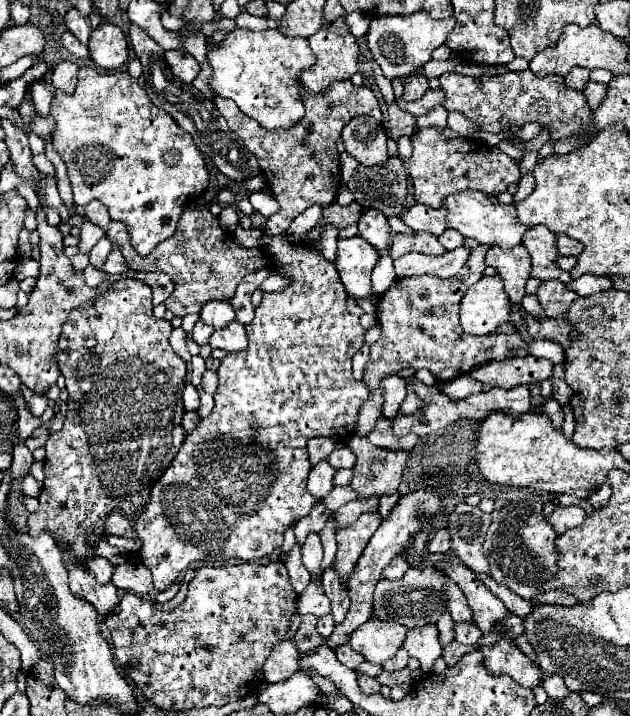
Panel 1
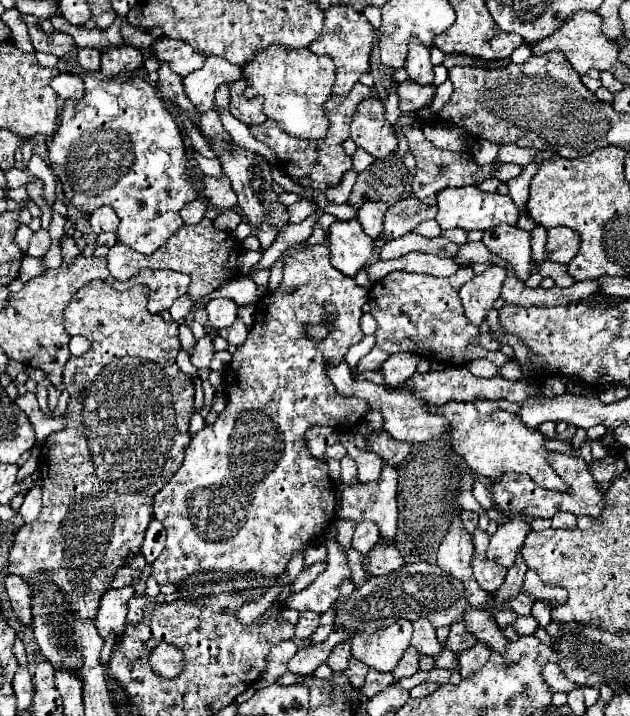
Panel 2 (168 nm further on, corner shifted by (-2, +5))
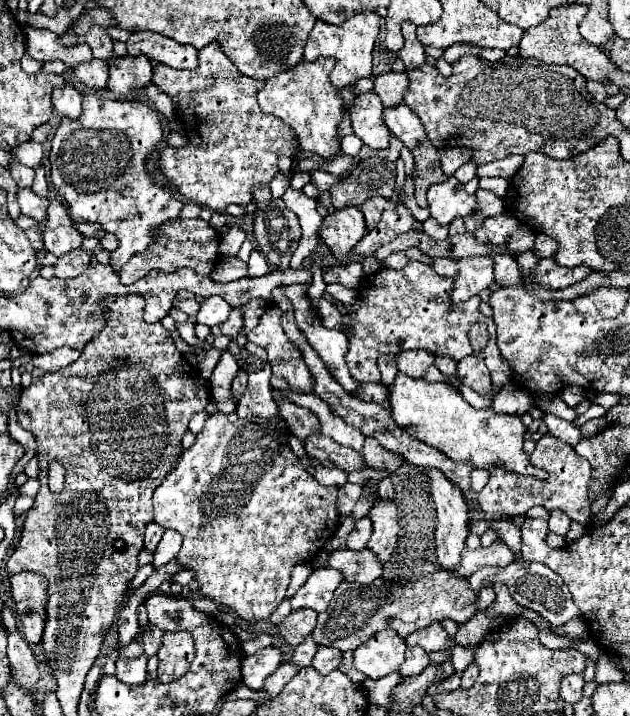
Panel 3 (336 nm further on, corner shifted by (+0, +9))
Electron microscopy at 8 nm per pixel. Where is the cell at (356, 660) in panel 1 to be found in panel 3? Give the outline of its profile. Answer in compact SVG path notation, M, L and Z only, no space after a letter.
M322 645L322 647L318 649L314 661L312 661L312 667L314 667L316 671L320 671L322 675L328 675L330 671L334 671L334 669L340 665L340 661L342 661L342 653L340 653L338 649L332 649L332 647Z

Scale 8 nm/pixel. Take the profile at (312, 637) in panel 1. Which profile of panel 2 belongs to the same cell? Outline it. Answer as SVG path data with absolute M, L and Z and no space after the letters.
M302 611L300 613L300 619L296 623L296 637L298 639L308 639L310 633L314 633L314 629L318 627L318 621L320 621L320 615L314 613L314 611Z

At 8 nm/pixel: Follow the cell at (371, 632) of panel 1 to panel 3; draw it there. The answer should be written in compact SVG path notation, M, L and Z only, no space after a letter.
M384 629L354 649L354 667L370 679L382 679L400 669L404 653L404 639L394 629Z

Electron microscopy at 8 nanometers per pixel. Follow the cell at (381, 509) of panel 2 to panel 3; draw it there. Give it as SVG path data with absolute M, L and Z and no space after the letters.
M380 499L370 509L368 517L374 523L374 533L368 541L368 549L372 549L382 563L386 563L396 549L396 535L400 531L396 505L390 499Z

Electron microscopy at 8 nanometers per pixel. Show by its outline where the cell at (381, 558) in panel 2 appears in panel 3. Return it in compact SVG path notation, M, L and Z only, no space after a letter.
M336 549L330 553L328 567L340 569L346 581L358 581L362 585L370 585L384 571L384 565L380 565L378 557L374 557L370 549L362 551Z

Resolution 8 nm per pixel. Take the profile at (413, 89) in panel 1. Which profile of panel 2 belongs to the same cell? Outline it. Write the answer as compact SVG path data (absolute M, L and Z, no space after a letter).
M412 37L408 45L408 57L406 57L406 71L408 77L420 85L432 85L434 73L430 63L430 47L422 45L420 39Z

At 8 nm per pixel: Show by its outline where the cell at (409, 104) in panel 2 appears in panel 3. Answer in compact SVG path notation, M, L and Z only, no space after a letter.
M386 73L374 77L374 91L380 95L384 107L396 107L402 103L402 95L408 89L406 73Z

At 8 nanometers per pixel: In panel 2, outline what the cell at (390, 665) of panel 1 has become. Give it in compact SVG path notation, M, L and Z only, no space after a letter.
M408 647L402 661L398 663L398 667L392 671L394 679L402 679L402 677L412 677L420 665L418 665L418 659L420 659L420 653L414 649L414 647Z

